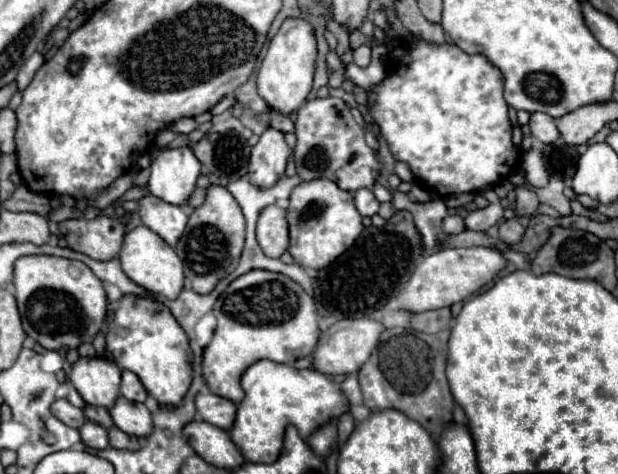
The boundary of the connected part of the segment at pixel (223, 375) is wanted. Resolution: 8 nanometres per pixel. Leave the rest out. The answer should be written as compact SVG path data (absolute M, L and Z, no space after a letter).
M254 269L238 277L238 281L232 281L226 293L218 297L214 315L218 319L218 327L214 331L214 339L204 349L202 373L214 395L234 403L244 399L240 379L252 363L260 359L294 363L296 359L314 353L320 337L320 313L314 299L296 281L272 271Z

